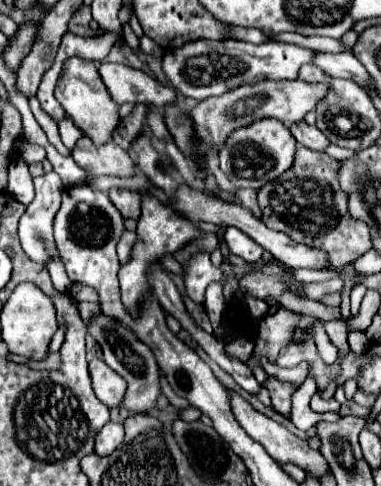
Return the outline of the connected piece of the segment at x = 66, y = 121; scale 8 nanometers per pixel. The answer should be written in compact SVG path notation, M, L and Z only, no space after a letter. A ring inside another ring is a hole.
M65 116L62 120L59 120L58 130L61 137L61 142L65 144L67 150L71 150L75 146L75 142L83 136L83 132L75 126L69 116Z

